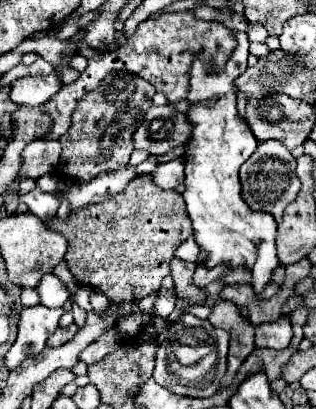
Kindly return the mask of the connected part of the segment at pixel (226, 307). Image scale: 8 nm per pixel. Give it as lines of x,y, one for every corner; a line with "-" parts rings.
219,299
213,305
209,321
211,321
213,327
221,327
231,335
227,373
221,379
221,385
219,385
219,391
223,391
233,383
237,369
247,359
247,355
251,355
251,351
255,349
255,343
253,343
255,329
251,325
251,321
239,313
239,307
235,303
227,301
227,299

